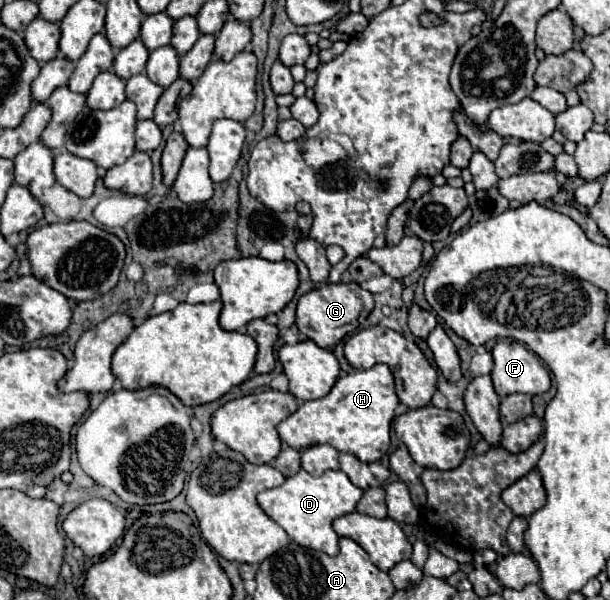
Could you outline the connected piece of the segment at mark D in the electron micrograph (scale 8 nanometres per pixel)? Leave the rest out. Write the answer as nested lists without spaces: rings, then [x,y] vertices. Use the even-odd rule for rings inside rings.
[[[300,469],[294,477],[286,479],[284,485],[262,491],[258,495],[260,507],[266,511],[268,517],[272,517],[292,541],[296,541],[302,547],[314,549],[314,551],[324,551],[328,555],[336,555],[338,549],[338,535],[332,529],[332,521],[348,515],[356,509],[358,501],[362,499],[364,489],[356,487],[348,475],[340,469],[330,469],[322,477],[314,477]]]

